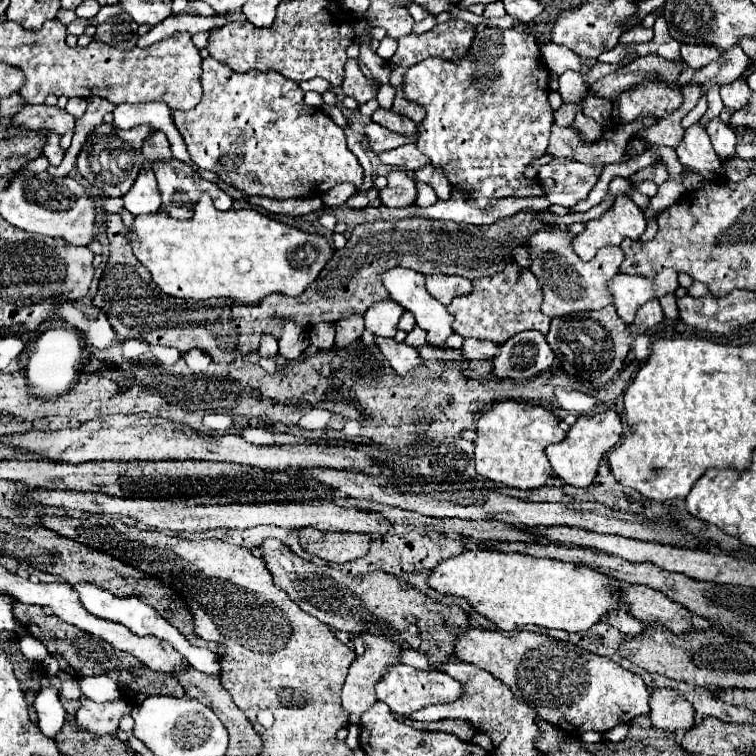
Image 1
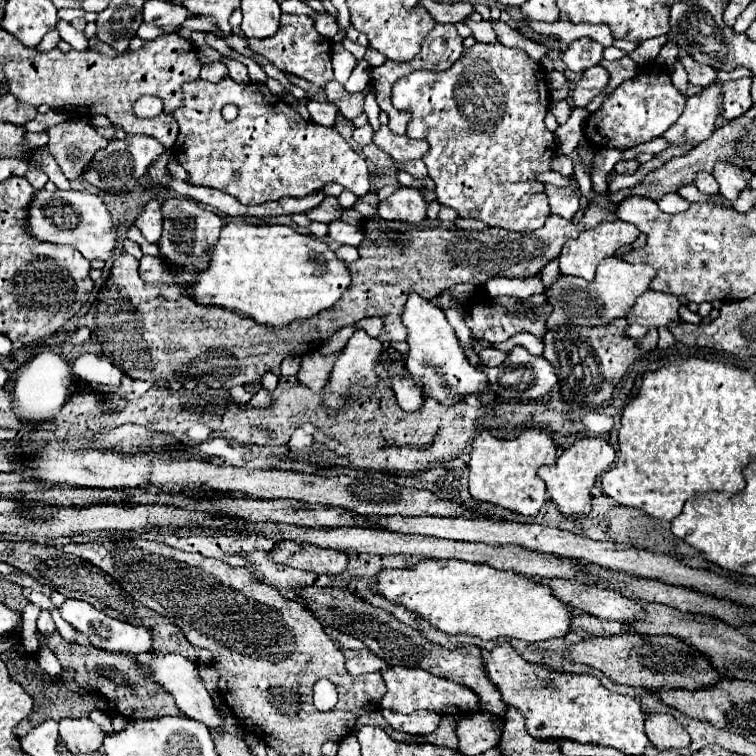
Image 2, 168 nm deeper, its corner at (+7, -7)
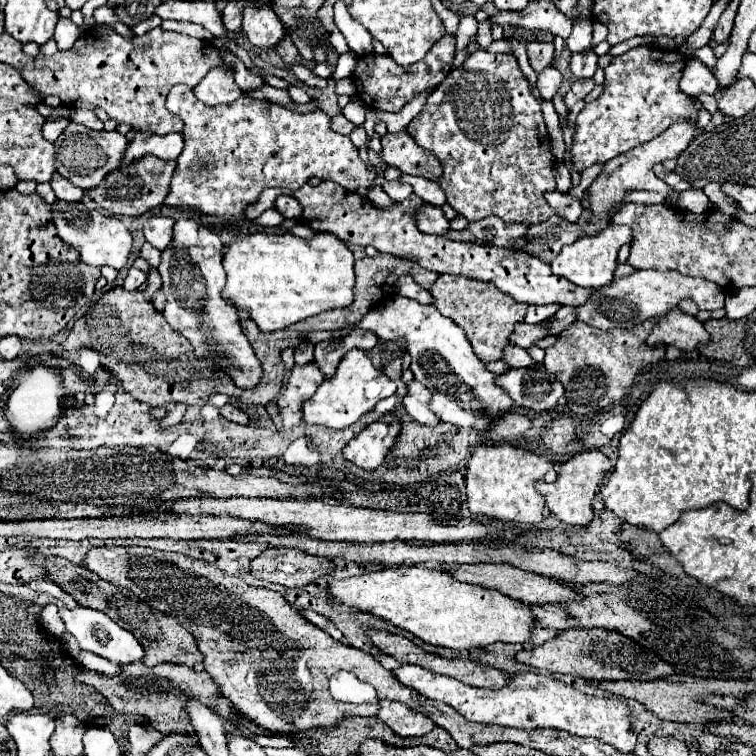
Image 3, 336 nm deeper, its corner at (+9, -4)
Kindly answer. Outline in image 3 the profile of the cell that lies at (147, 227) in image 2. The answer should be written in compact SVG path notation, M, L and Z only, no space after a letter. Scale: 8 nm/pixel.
M151 215L145 221L143 227L143 235L145 239L159 251L163 251L165 247L169 247L171 241L171 229L173 229L173 219L171 217L163 217L163 215Z

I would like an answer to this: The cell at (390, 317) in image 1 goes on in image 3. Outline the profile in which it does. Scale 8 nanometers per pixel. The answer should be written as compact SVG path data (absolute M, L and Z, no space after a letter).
M355 347L355 349L351 349L343 355L343 359L337 365L335 375L331 379L325 379L317 387L315 395L309 401L305 401L303 421L309 423L309 425L325 425L325 427L331 427L331 429L349 427L363 413L371 411L377 405L377 401L393 395L395 389L397 389L395 381L389 379L385 373L381 373L363 349Z

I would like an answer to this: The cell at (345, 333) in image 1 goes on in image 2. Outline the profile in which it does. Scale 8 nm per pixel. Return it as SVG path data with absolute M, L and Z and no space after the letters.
M307 354L307 356L303 356L303 364L297 374L299 384L311 388L311 392L321 392L327 382L327 372L333 368L337 356L339 354L333 354L333 356Z

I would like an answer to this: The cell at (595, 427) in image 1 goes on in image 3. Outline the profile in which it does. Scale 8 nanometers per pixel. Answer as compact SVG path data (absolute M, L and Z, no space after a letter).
M591 449L591 451L585 451L585 453L577 453L575 457L565 461L553 483L537 481L535 485L537 485L537 491L545 497L549 511L559 521L563 521L567 525L589 525L591 519L593 519L591 501L593 501L597 489L601 487L603 479L609 475L609 471L611 471L611 459L605 453Z

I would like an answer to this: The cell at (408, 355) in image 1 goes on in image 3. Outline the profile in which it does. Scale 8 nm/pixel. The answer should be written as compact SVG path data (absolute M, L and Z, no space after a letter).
M413 379L407 385L407 395L403 397L403 407L405 407L407 415L411 415L415 421L433 427L441 419L427 407L427 401L429 401L429 389L425 389L419 381Z

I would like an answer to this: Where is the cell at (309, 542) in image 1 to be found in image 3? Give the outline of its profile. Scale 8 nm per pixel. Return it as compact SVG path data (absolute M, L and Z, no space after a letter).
M269 547L251 561L251 573L257 579L281 583L285 587L303 587L323 575L329 575L333 569L335 563L327 557L287 547Z

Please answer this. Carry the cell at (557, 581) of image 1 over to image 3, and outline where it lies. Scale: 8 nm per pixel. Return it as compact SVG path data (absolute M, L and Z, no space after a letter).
M401 565L371 571L361 577L333 579L329 581L329 593L357 609L369 611L377 617L391 621L393 625L421 637L425 643L449 647L455 651L485 647L489 643L525 643L531 641L535 617L531 605L521 599L507 597L505 593L473 583L457 581L449 571L439 567Z

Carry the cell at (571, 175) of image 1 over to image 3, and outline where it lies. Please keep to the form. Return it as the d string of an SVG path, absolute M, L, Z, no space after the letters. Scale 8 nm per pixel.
M555 189L555 191L547 191L545 199L551 205L551 209L553 209L555 215L561 215L561 217L565 217L571 223L577 221L579 215L581 215L581 211L583 211L581 201L577 197L573 197L571 193L561 193L561 191Z

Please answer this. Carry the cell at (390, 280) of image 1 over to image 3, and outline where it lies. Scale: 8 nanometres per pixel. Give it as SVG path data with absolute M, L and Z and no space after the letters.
M397 295L389 299L385 305L369 311L357 325L339 331L315 331L301 337L315 345L321 341L344 337L356 328L375 331L379 339L407 343L407 353L413 359L411 371L415 379L431 391L429 409L447 423L483 431L489 429L493 417L509 411L515 405L509 399L509 395L499 385L495 385L495 375L489 373L479 361L479 357L473 353L473 347L465 337L465 331L451 319L443 317L435 305L421 305L419 301Z

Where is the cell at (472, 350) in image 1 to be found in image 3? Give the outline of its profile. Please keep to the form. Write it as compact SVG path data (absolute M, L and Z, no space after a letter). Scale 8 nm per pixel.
M513 345L505 347L501 361L505 361L509 367L531 367L531 365L535 365L535 361L527 355L525 349L513 347Z

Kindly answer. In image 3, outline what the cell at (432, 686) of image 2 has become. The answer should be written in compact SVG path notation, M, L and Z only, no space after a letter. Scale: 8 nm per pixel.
M409 663L397 667L393 675L397 677L397 681L401 681L401 685L415 689L423 697L439 699L451 705L467 721L497 723L527 731L561 729L577 737L595 737L613 745L621 753L633 753L637 745L637 733L631 729L631 709L623 699L591 697L563 681L539 673L515 673L511 675L511 681L507 681L507 685L497 691L469 687L457 679L451 679L447 675L435 675L423 667Z

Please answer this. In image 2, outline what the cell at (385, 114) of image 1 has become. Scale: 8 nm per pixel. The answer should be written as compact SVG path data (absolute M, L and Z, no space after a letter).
M381 126L379 132L375 132L373 142L387 154L395 164L403 164L409 160L421 160L429 152L427 140L413 140L409 136L397 136L387 126Z

